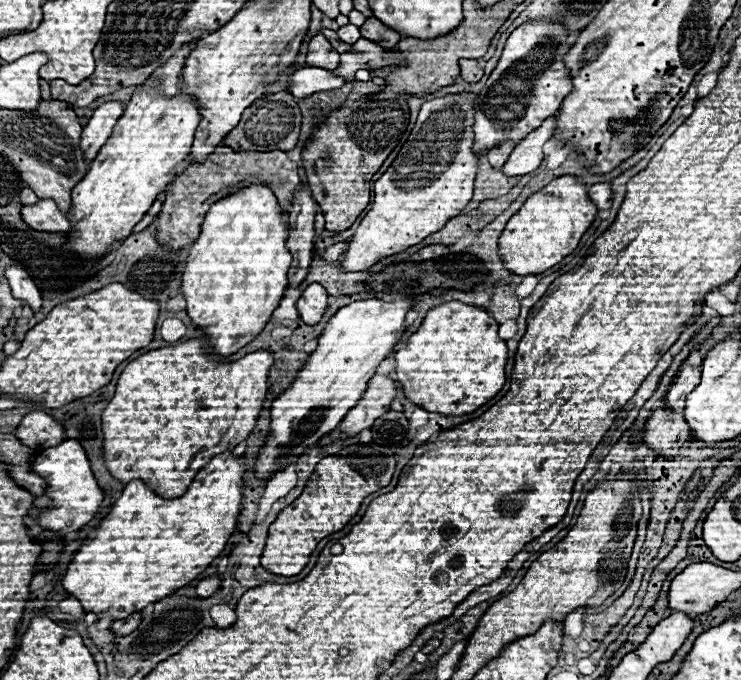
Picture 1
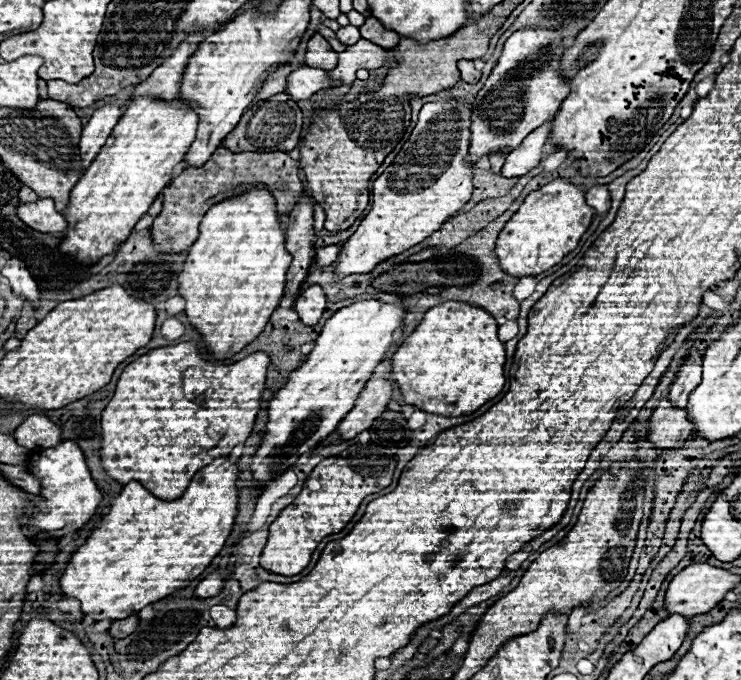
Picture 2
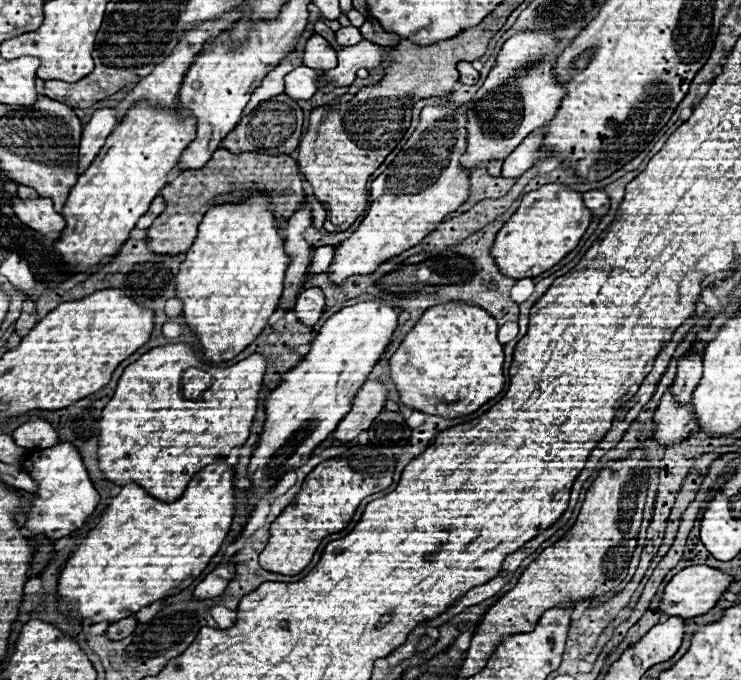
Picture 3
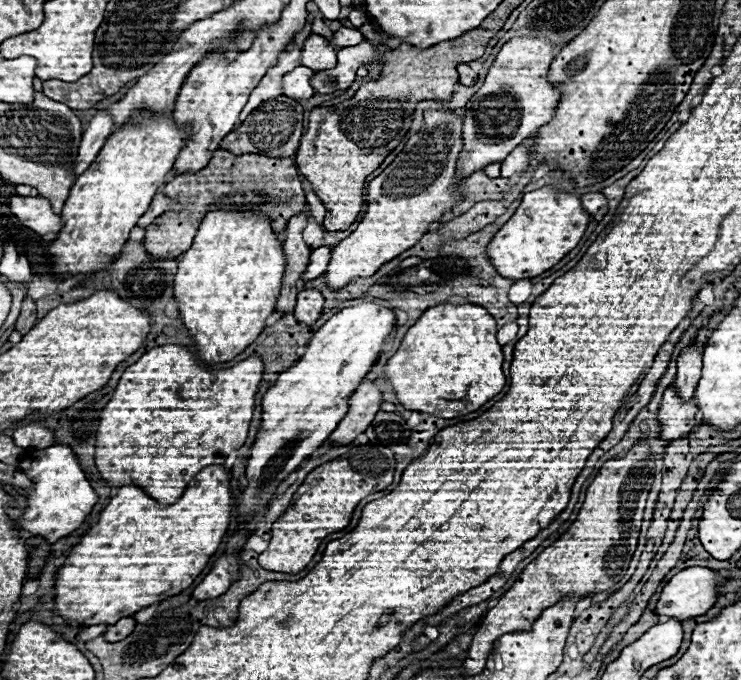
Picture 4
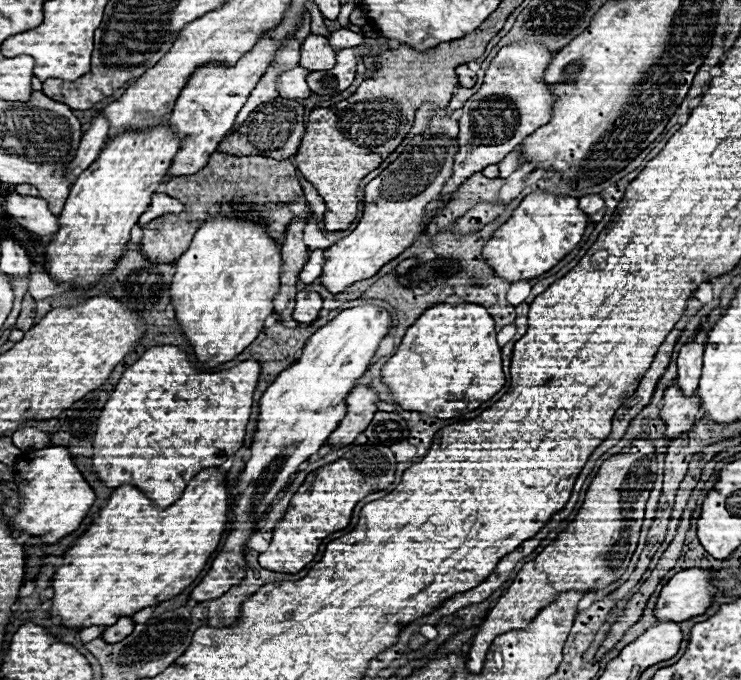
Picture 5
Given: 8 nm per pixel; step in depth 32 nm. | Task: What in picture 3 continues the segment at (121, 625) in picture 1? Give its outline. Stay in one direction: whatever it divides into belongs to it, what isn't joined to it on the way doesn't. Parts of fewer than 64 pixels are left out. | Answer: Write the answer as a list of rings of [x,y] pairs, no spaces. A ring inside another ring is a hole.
[[[128,616],[124,620],[118,620],[118,622],[110,624],[110,628],[106,630],[106,636],[112,638],[112,640],[122,640],[124,636],[132,634],[132,630],[136,628],[136,624],[138,624],[138,620],[134,616]]]

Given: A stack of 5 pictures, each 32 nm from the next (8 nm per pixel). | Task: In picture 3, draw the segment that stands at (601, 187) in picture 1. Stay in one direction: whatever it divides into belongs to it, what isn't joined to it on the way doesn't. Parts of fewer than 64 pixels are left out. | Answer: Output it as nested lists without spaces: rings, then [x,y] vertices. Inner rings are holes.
[[[604,188],[584,192],[584,204],[588,204],[588,208],[592,208],[592,212],[596,212],[598,218],[602,218],[610,208],[610,200],[608,200],[608,194],[604,192]]]

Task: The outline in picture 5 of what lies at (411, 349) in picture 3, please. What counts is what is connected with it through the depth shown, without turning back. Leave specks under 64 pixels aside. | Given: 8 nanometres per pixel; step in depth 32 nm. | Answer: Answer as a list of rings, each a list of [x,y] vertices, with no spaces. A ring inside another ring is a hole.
[[[436,304],[424,310],[414,326],[404,334],[396,354],[384,364],[382,382],[390,386],[396,404],[404,410],[424,412],[434,418],[456,418],[480,408],[480,404],[498,394],[506,382],[492,316],[478,304]]]

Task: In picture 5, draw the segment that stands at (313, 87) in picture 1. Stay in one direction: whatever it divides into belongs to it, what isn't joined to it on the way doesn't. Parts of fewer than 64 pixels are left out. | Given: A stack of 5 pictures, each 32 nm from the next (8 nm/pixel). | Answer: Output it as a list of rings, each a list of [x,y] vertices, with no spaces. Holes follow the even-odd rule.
[[[296,66],[288,72],[282,72],[280,74],[280,80],[278,80],[278,90],[282,96],[292,96],[294,100],[298,98],[308,98],[312,92],[310,92],[310,86],[306,82],[306,76],[310,74],[308,68],[302,68],[302,66]]]

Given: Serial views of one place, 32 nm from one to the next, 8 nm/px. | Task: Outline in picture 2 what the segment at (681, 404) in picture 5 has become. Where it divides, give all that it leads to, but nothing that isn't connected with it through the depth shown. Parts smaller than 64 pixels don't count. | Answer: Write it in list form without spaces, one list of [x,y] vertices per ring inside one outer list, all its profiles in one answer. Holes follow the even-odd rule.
[[[662,396],[660,406],[654,410],[650,418],[650,430],[646,440],[660,450],[682,448],[682,444],[690,438],[692,424],[688,424],[688,416],[684,410],[672,408],[668,396]]]

